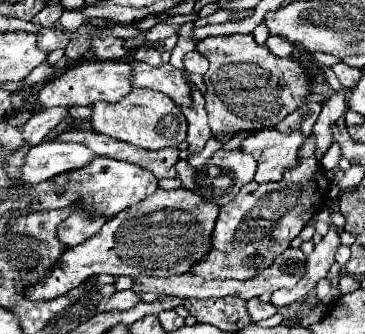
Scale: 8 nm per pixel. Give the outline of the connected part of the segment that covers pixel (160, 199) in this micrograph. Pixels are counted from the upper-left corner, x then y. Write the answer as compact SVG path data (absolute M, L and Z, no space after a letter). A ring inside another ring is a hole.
M157 189L145 201L133 205L133 209L121 211L117 217L109 219L99 233L83 241L81 245L67 249L59 263L35 285L27 287L23 293L35 301L55 299L77 285L85 283L89 277L109 273L109 275L153 275L171 277L187 273L197 261L205 259L211 249L211 233L217 221L219 207L213 201L205 201L191 189Z

